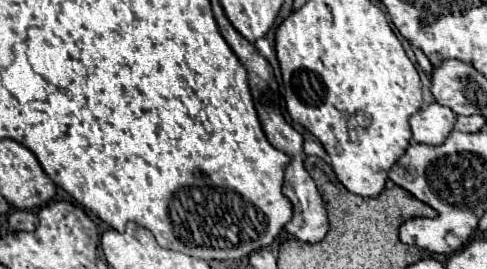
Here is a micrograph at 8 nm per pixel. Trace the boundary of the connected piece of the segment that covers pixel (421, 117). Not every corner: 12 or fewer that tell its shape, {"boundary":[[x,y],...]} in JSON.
{"boundary":[[438,102],[412,118],[412,138],[442,144],[456,114]]}

